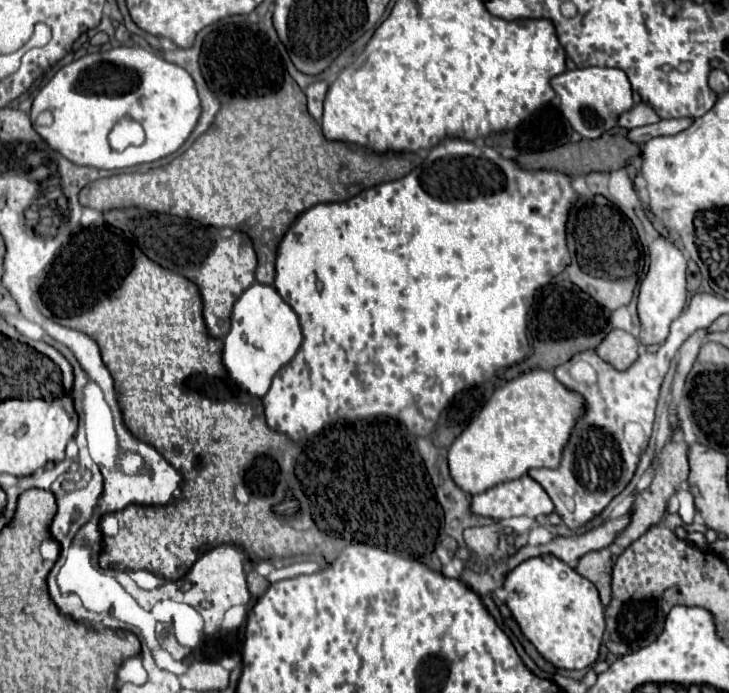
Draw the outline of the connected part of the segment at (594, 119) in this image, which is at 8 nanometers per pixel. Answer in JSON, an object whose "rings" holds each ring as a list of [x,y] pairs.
{"rings":[[[584,67],[564,71],[552,79],[552,89],[560,97],[560,111],[568,119],[574,131],[586,139],[596,139],[612,129],[618,117],[632,109],[632,87],[622,69],[612,67]]]}

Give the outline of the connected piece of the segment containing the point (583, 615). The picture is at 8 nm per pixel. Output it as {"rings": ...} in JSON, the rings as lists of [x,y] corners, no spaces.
{"rings":[[[552,555],[530,557],[516,565],[512,571],[508,571],[504,579],[504,589],[508,591],[506,605],[510,607],[514,619],[544,659],[548,659],[558,669],[584,669],[596,663],[604,633],[604,605],[600,603],[598,589],[580,573],[576,573],[574,567]]]}

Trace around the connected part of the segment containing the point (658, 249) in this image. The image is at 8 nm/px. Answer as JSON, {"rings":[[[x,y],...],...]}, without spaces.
{"rings":[[[656,239],[650,243],[650,269],[640,283],[638,291],[638,319],[640,319],[640,343],[660,345],[668,337],[670,323],[682,313],[686,305],[686,257],[680,247],[666,239]]]}

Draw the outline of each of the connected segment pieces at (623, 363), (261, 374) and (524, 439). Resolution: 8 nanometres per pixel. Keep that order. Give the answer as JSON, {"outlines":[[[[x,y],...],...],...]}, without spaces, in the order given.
{"outlines":[[[[612,329],[596,347],[596,353],[616,369],[626,369],[638,357],[638,339],[628,331]]],[[[252,283],[234,303],[230,331],[224,337],[222,365],[230,379],[254,397],[264,397],[280,367],[284,367],[302,343],[302,331],[292,307],[270,285]]],[[[528,371],[496,389],[480,413],[448,449],[452,481],[466,493],[484,493],[492,485],[518,479],[534,467],[558,467],[572,427],[584,413],[584,399],[556,381],[550,371]]]]}

